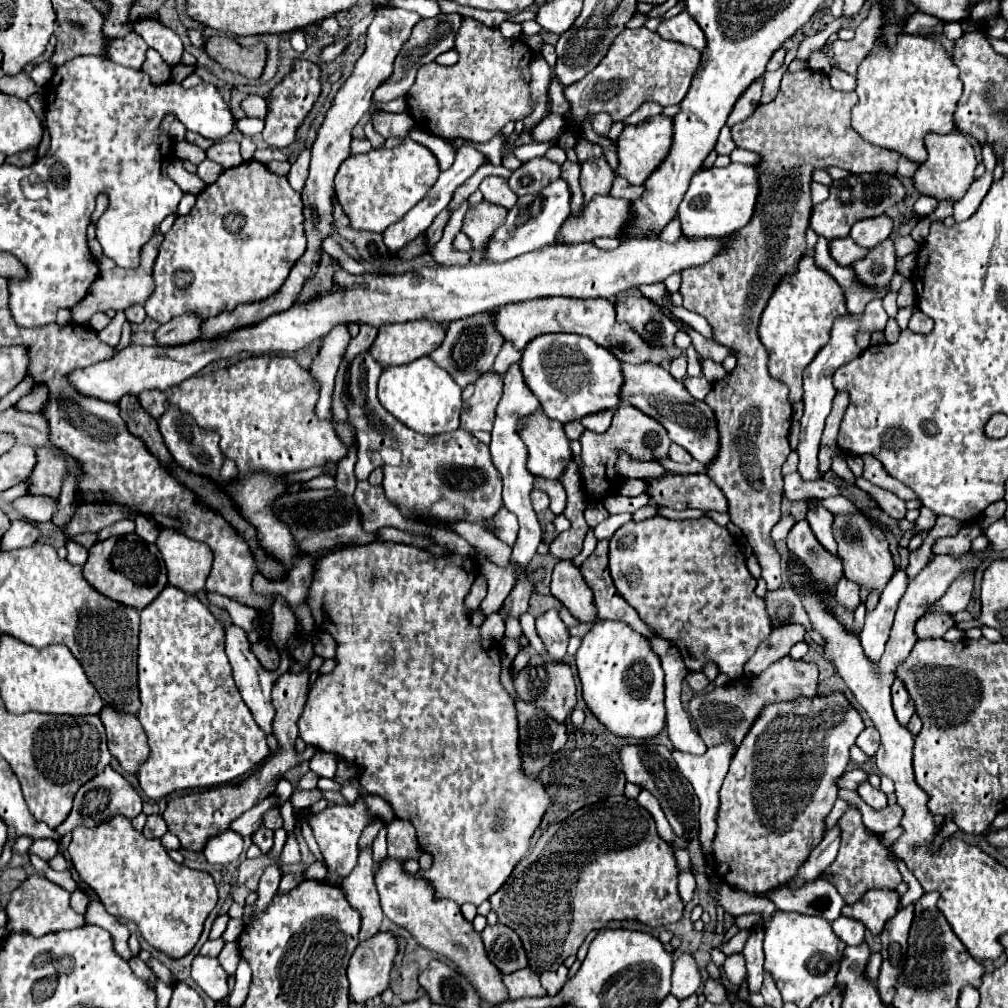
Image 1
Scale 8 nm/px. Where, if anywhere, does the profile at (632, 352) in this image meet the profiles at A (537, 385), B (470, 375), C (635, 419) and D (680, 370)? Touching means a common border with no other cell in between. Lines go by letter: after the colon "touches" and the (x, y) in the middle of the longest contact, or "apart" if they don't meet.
A: touches (580, 335)
B: touches (495, 327)
C: apart
D: touches (673, 359)

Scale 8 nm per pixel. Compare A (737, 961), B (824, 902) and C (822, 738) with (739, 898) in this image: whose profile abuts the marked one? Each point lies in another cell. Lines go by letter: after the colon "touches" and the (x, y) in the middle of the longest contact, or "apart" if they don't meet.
A: apart
B: touches (772, 901)
C: touches (742, 891)

